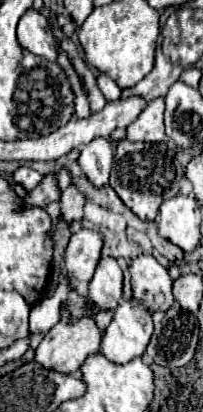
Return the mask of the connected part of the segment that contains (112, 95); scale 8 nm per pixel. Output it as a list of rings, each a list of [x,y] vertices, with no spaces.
[[[106,73],[98,75],[98,87],[100,87],[102,95],[106,97],[106,101],[116,101],[120,97],[120,93],[122,93],[122,89]]]

